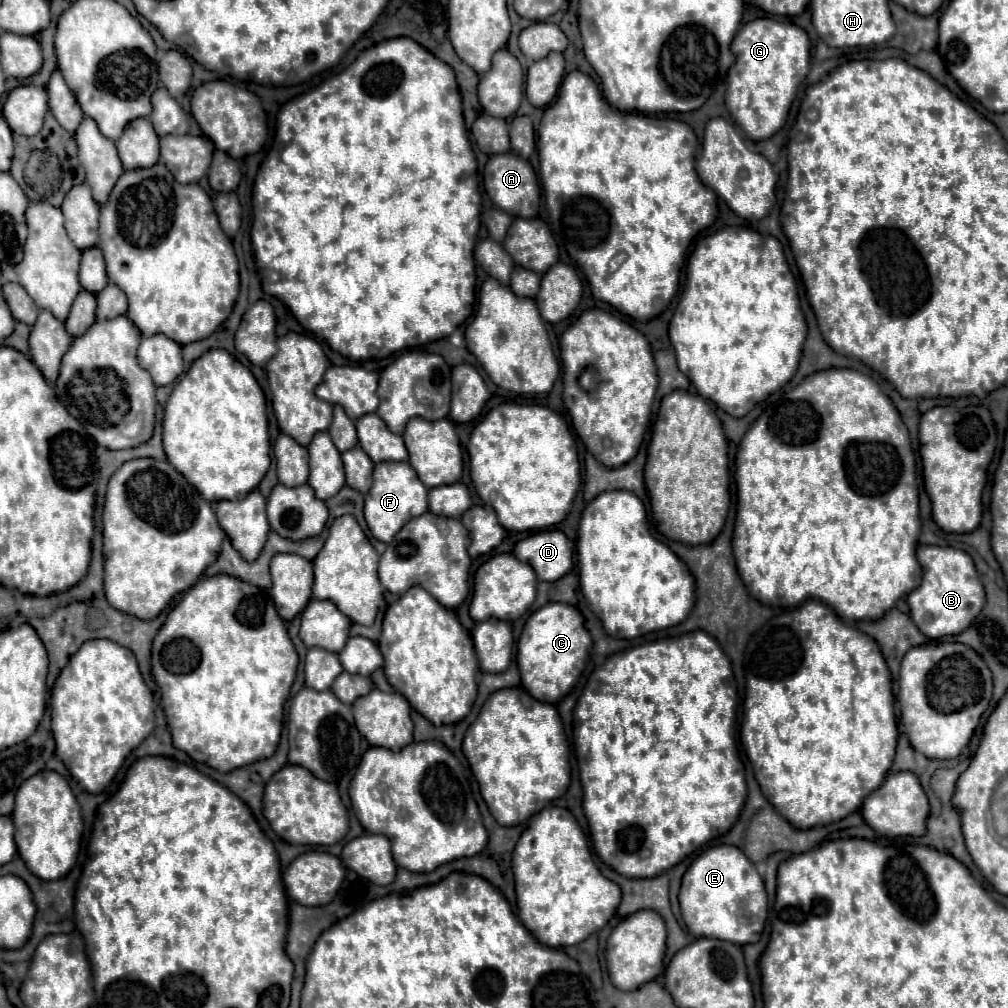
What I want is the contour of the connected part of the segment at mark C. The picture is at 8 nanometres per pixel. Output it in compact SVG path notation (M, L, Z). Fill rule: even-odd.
M561 602L545 604L543 608L539 608L529 616L517 644L517 664L523 688L539 702L557 704L581 676L591 644L593 638L585 628L585 618L575 606ZM573 664L575 664L575 676L573 676Z

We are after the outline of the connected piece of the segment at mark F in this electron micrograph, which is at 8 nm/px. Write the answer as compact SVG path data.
M381 462L373 470L373 486L365 494L365 520L371 534L389 544L405 522L427 512L427 488L417 478L409 462Z

